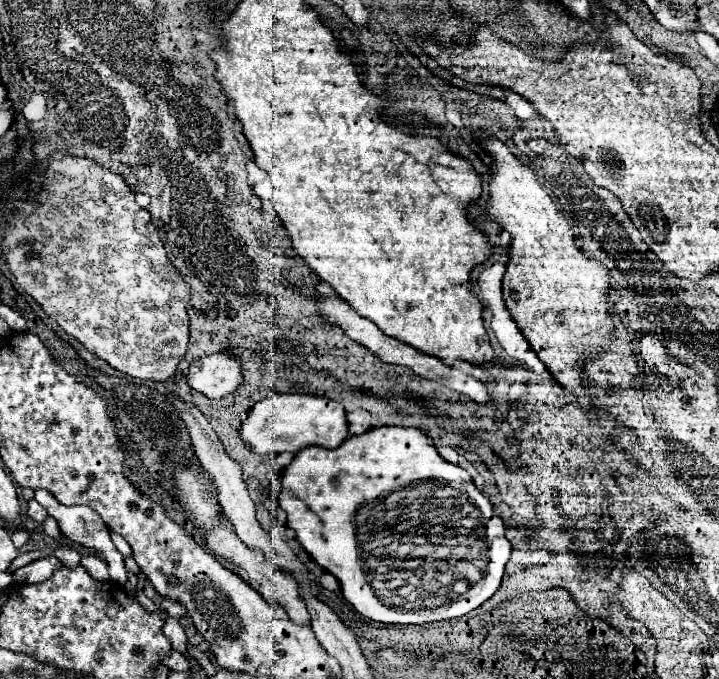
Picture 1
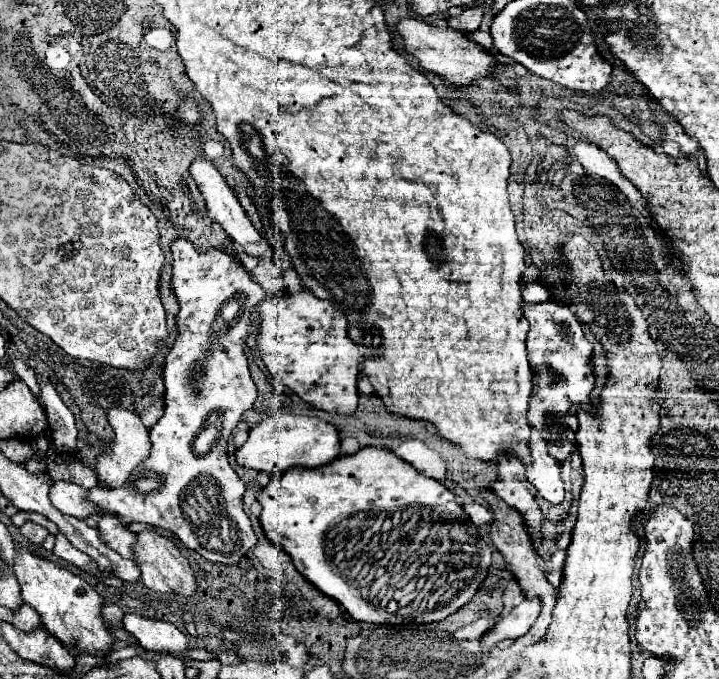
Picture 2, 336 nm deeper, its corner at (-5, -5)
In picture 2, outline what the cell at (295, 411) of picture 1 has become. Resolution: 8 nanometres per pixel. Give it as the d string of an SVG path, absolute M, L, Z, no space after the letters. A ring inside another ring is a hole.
M278 413L264 419L250 431L248 441L236 451L236 461L248 469L268 471L278 477L290 467L322 467L334 461L338 453L340 453L340 435L332 423L320 417Z

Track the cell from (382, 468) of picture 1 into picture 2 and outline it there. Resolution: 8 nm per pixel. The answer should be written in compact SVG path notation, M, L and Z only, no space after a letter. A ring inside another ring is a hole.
M364 447L354 455L342 455L338 459L334 459L328 465L316 467L316 469L306 469L306 467L292 467L286 473L274 477L268 487L262 489L260 497L258 497L260 505L262 505L262 513L260 513L260 523L266 531L266 535L270 537L272 543L276 543L278 547L282 547L290 557L294 567L316 587L320 589L324 595L336 599L340 605L344 605L344 609L350 613L350 617L354 621L366 621L366 623L374 623L374 625L384 625L386 623L386 615L406 615L408 623L432 623L432 621L442 621L450 615L454 615L460 607L464 607L480 589L480 583L486 579L488 569L490 569L490 561L492 561L492 549L490 547L478 547L482 545L478 535L470 535L470 527L472 523L468 519L462 519L464 509L462 505L456 503L456 495L442 483L438 483L436 479L430 479L426 475L420 475L410 463L406 463L404 459L400 459L398 455L394 455L388 449L376 449L376 447ZM448 535L448 537L444 537ZM444 575L450 575L448 581L442 581ZM420 581L426 581L426 585L430 587L418 587ZM432 585L448 585L450 587L432 587Z

